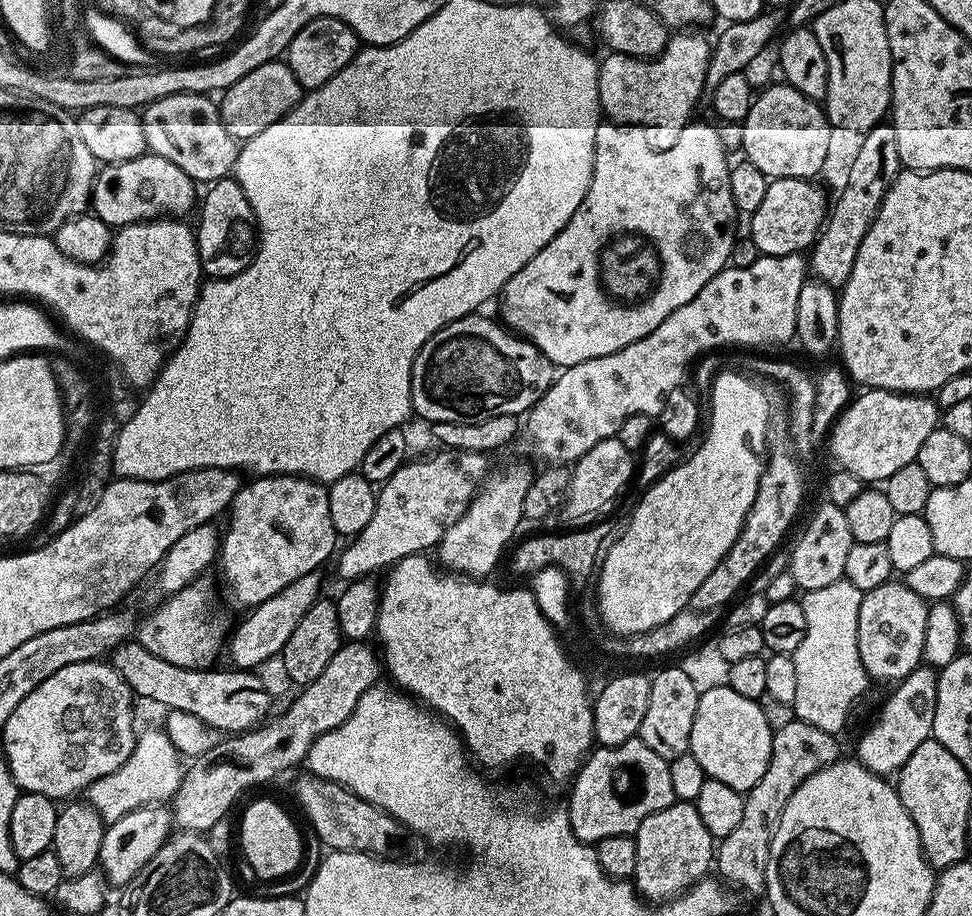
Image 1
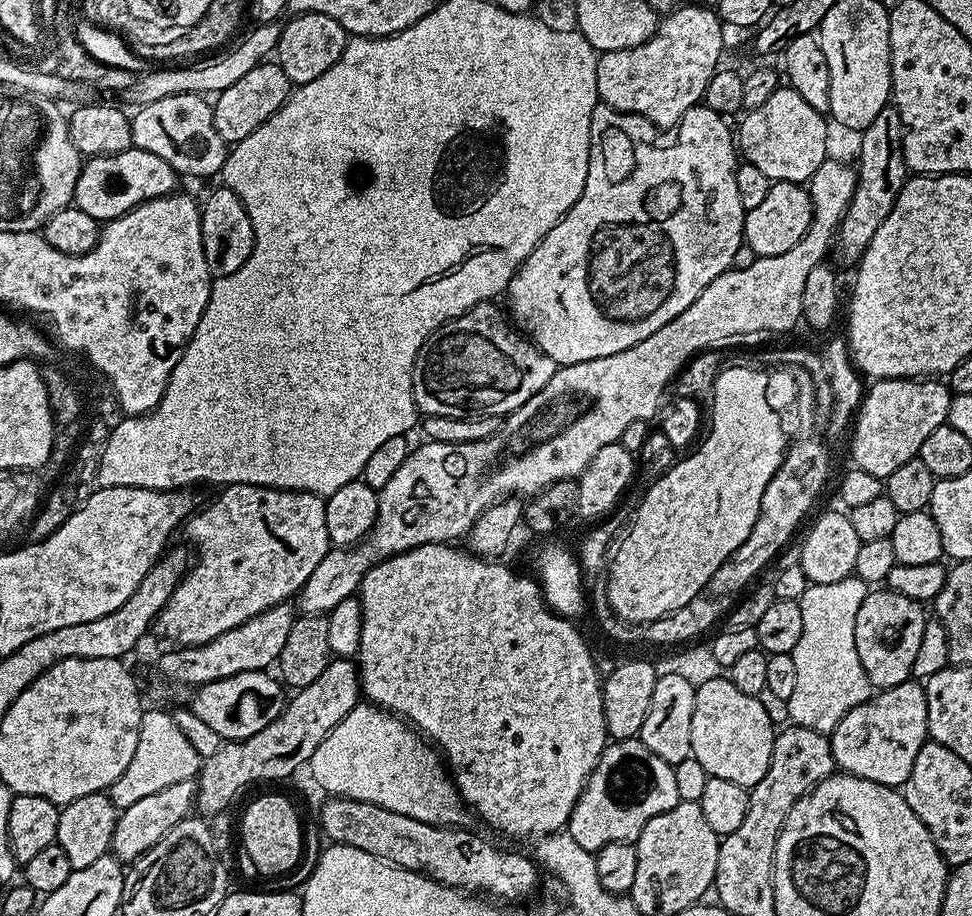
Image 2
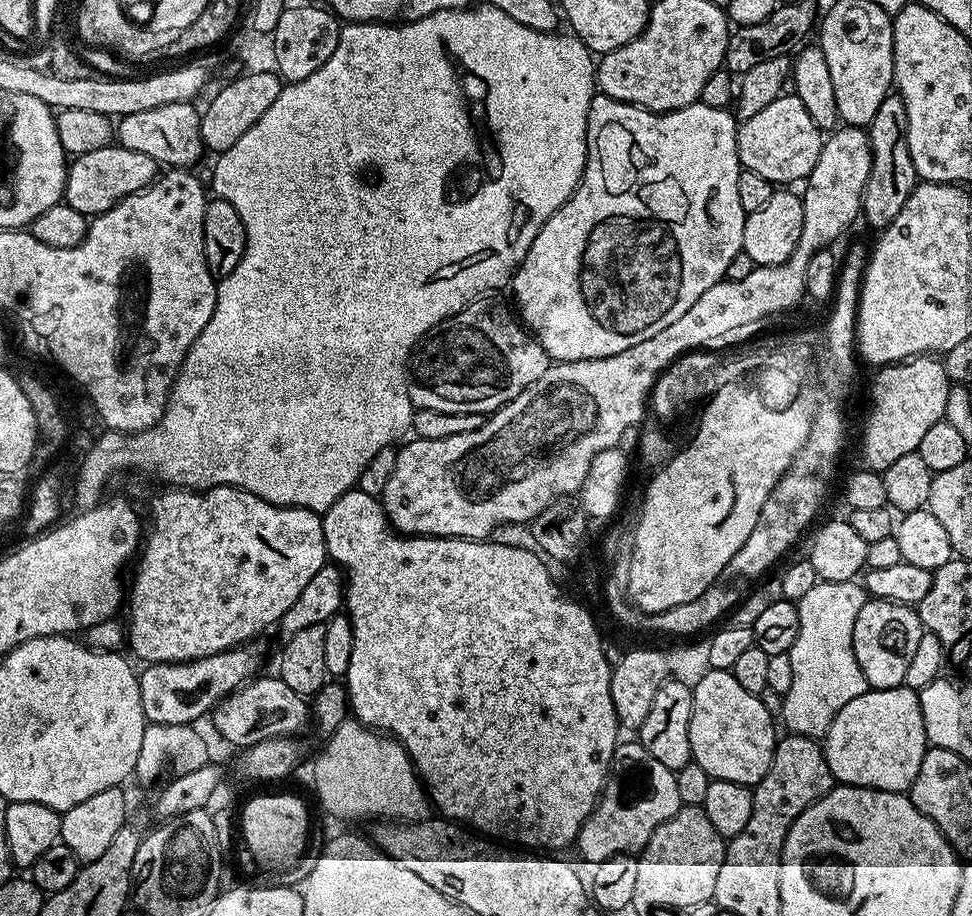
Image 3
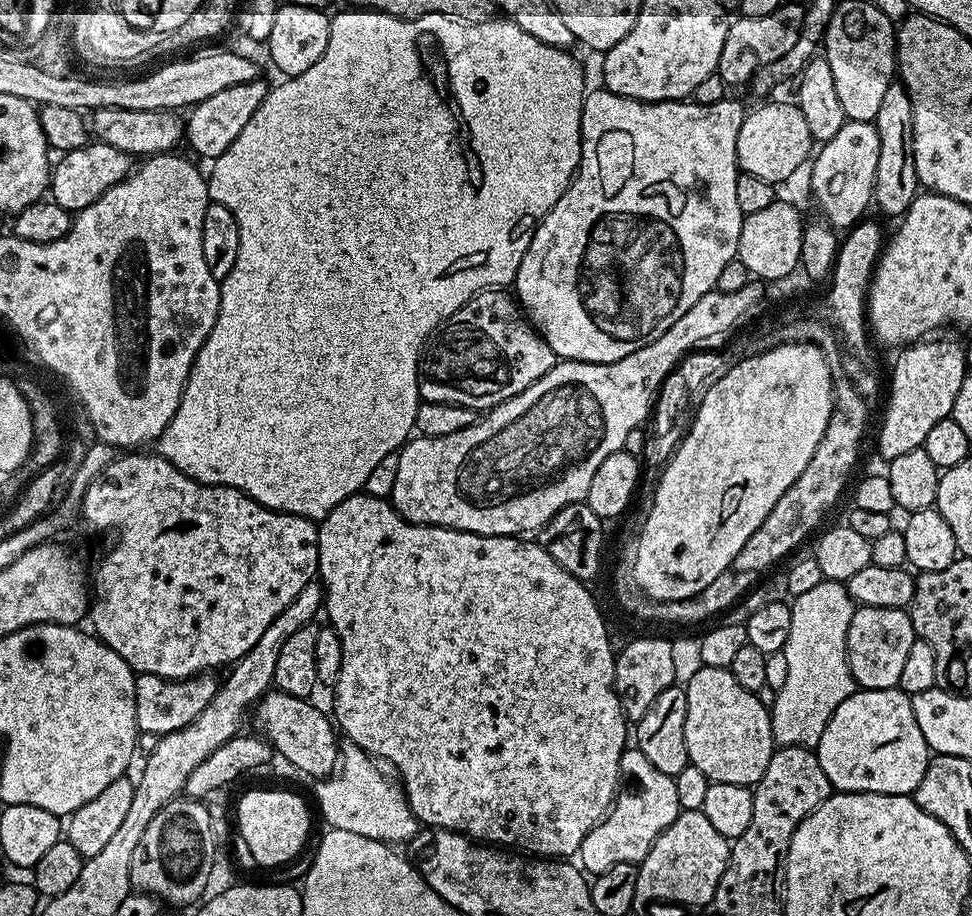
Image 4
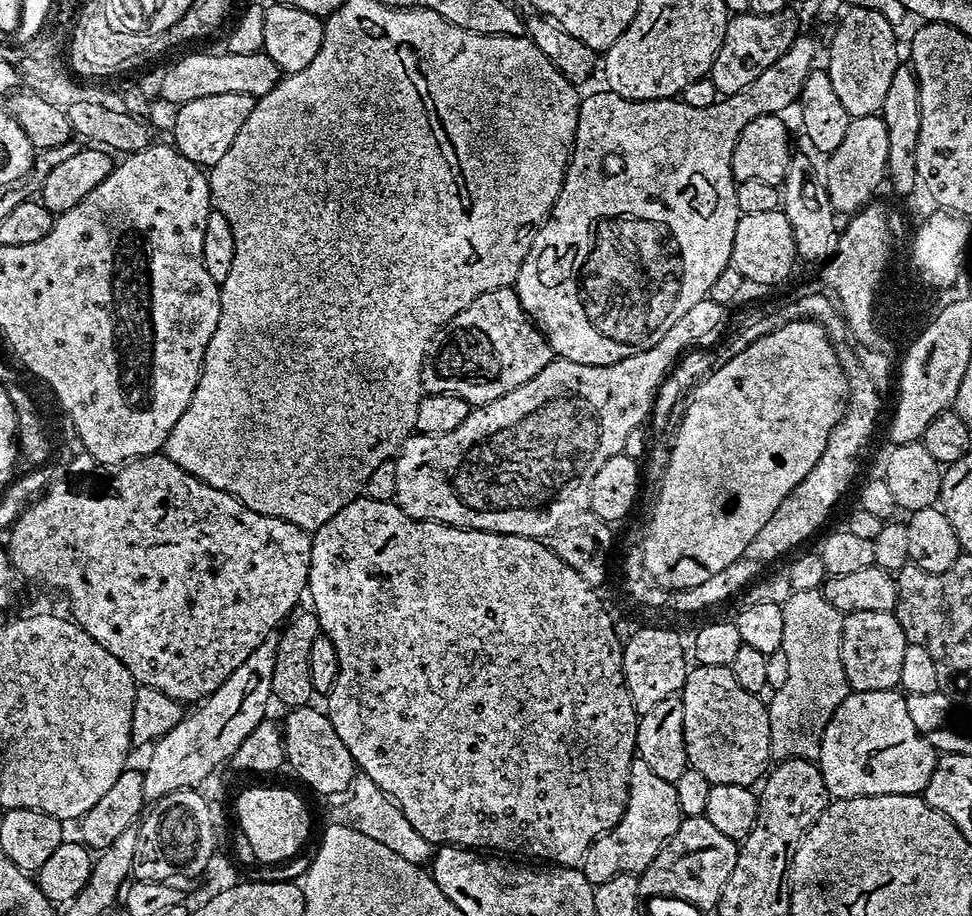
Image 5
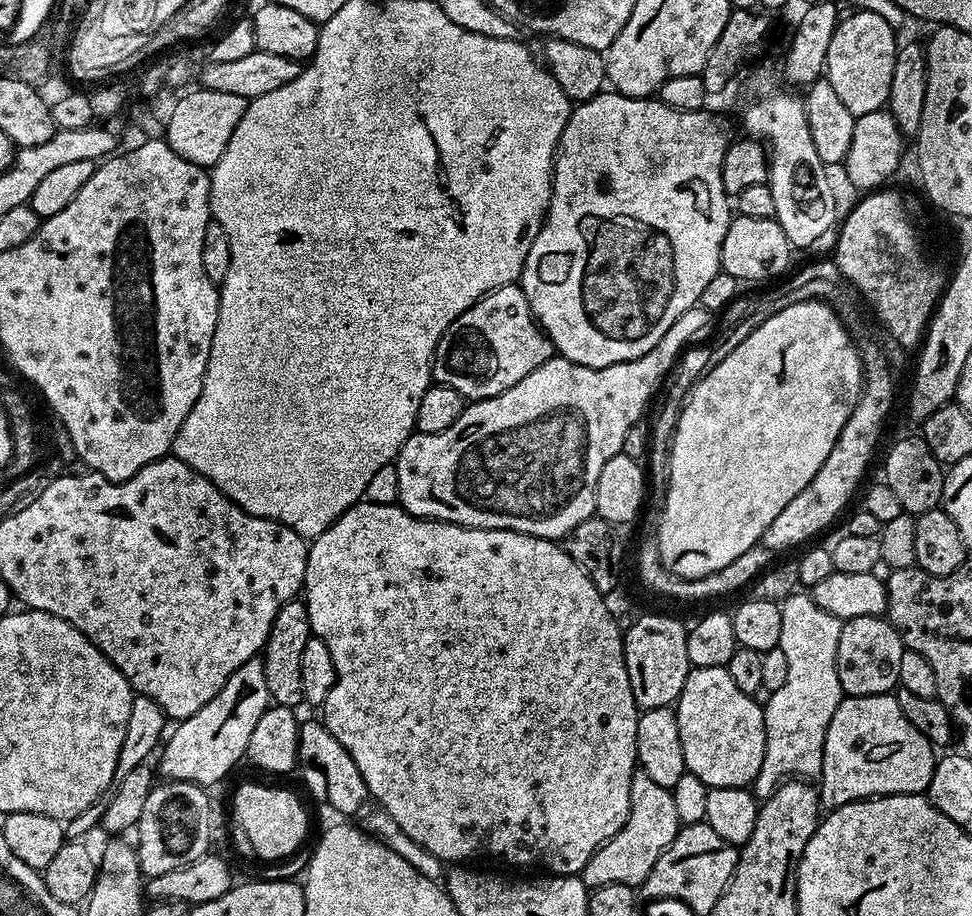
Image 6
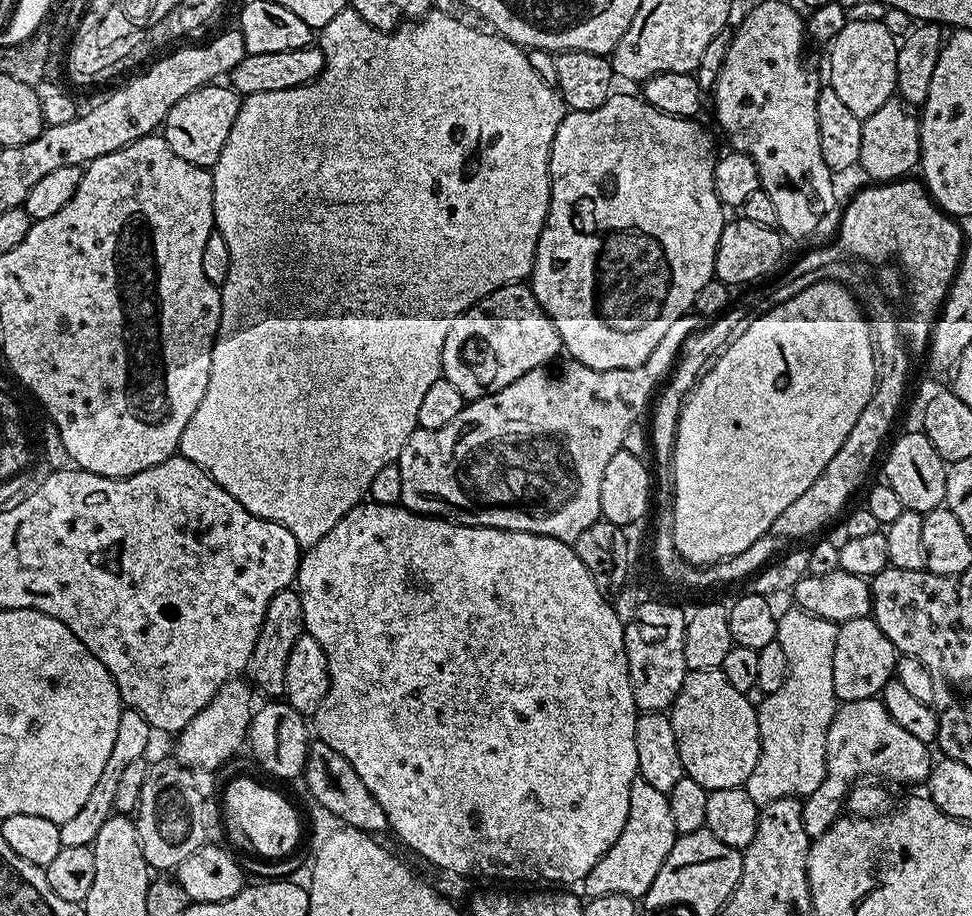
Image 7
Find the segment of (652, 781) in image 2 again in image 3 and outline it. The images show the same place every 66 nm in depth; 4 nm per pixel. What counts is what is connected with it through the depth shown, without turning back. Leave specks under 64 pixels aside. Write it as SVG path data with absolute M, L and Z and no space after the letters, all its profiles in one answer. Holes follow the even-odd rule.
M638 742L617 743L612 760L608 763L604 791L600 793L600 799L596 801L596 808L588 816L588 821L580 827L574 848L592 866L602 863L606 858L639 854L648 845L656 827L674 818L681 806L675 772L662 766L662 762L658 762L658 758L654 758L654 754L650 754L650 750Z

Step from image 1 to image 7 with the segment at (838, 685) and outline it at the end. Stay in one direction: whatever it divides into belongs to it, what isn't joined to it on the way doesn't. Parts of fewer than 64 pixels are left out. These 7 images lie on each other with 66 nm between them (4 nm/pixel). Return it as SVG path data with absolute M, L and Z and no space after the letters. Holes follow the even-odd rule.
M795 606L779 613L775 640L786 650L788 677L782 682L782 690L767 693L758 704L760 757L746 785L758 806L787 796L807 798L822 783L827 766L827 728L838 707L834 694L836 630L832 621Z

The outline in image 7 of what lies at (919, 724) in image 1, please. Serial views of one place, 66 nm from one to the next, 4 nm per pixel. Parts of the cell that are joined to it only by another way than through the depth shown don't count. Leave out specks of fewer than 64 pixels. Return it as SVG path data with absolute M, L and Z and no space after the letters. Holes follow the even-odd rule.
M877 697L843 701L827 728L827 766L823 780L803 802L803 825L809 839L816 839L843 813L844 798L852 784L866 776L876 776L902 784L925 783L931 772L929 747L903 730Z

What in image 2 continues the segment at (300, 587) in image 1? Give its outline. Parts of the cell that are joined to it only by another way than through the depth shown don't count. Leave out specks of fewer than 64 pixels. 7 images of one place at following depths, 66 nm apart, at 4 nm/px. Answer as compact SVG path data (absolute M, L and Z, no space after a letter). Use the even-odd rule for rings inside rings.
M291 603L279 604L250 618L250 622L242 622L242 626L234 626L234 630L226 630L226 634L218 634L218 638L210 642L180 646L172 650L176 652L162 653L156 660L156 672L161 682L172 688L195 690L234 674L271 669L271 664L273 667L279 661L282 646L286 646L286 638L297 618L297 609Z

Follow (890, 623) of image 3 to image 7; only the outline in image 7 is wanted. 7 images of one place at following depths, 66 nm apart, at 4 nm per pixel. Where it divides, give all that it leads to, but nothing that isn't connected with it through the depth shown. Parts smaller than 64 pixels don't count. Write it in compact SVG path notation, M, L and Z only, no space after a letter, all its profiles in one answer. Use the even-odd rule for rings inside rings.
M871 616L847 620L836 630L834 642L834 694L837 701L879 697L896 674L898 653Z

